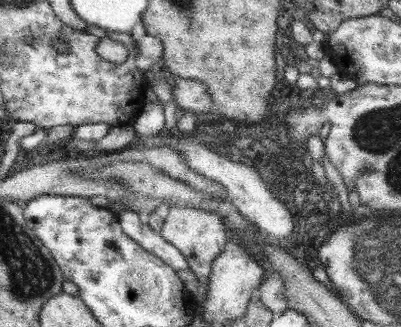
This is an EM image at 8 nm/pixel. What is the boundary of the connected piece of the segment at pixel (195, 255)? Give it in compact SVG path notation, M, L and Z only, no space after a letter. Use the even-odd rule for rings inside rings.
M174 204L168 206L167 209L167 216L160 233L166 241L173 244L186 257L189 269L194 272L201 284L201 291L205 291L208 288L214 260L223 254L224 244L226 244L228 230L226 230L223 216L216 212L192 210L190 207L175 206Z

